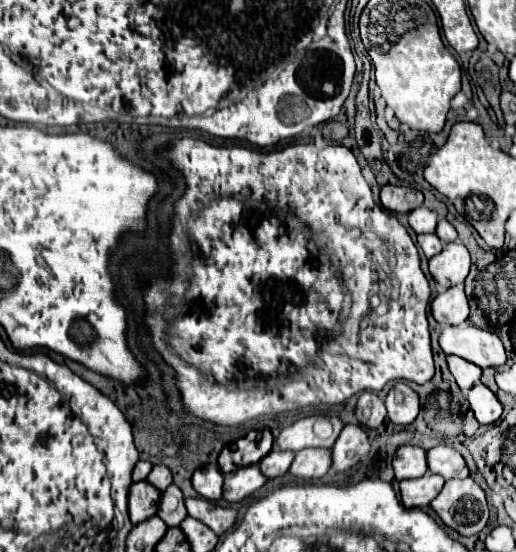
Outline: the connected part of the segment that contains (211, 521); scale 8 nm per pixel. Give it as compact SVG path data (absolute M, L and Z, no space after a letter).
M202 497L186 499L186 509L188 509L190 517L208 525L216 535L226 533L236 521L236 509L232 509L228 505L224 507L224 505L212 503L212 501L202 499Z

